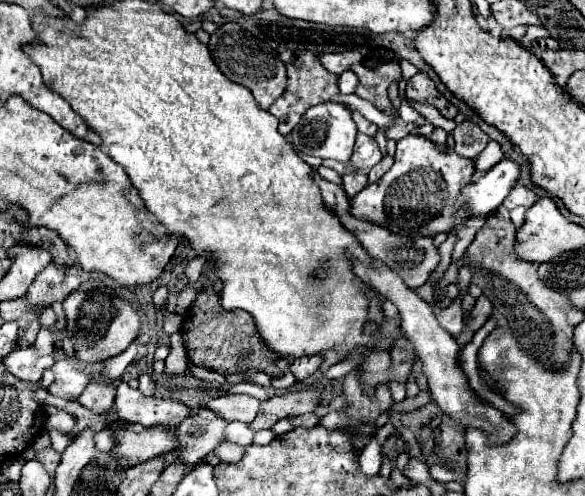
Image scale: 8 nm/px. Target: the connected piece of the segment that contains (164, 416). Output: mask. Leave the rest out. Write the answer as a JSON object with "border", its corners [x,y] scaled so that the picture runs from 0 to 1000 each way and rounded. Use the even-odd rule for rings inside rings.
{"border":[[[209,768],[198,784],[198,833],[215,853],[239,857],[291,857],[301,865],[321,837],[325,825],[301,804],[267,804],[246,800],[236,784],[226,784]]]}

